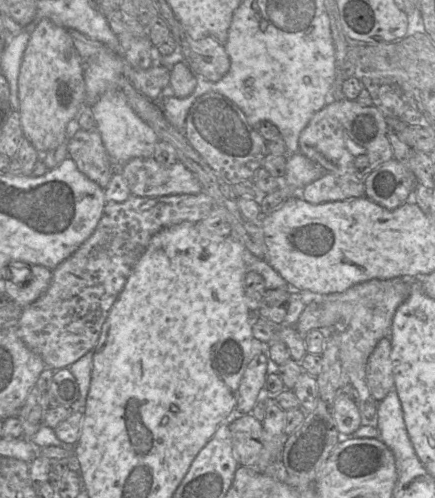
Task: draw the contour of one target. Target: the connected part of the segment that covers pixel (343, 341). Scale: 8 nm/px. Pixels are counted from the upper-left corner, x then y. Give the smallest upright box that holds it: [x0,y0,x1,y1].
[303,278,411,425]

